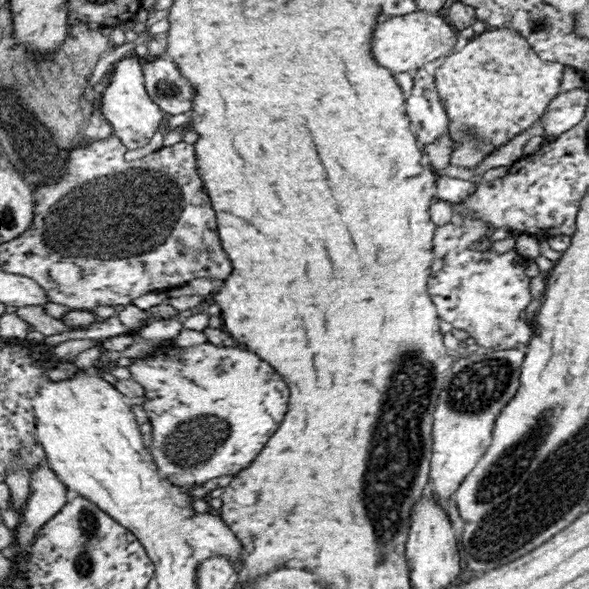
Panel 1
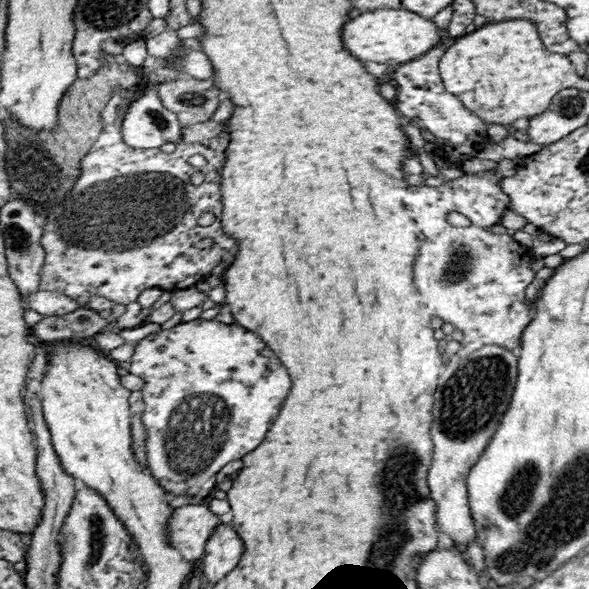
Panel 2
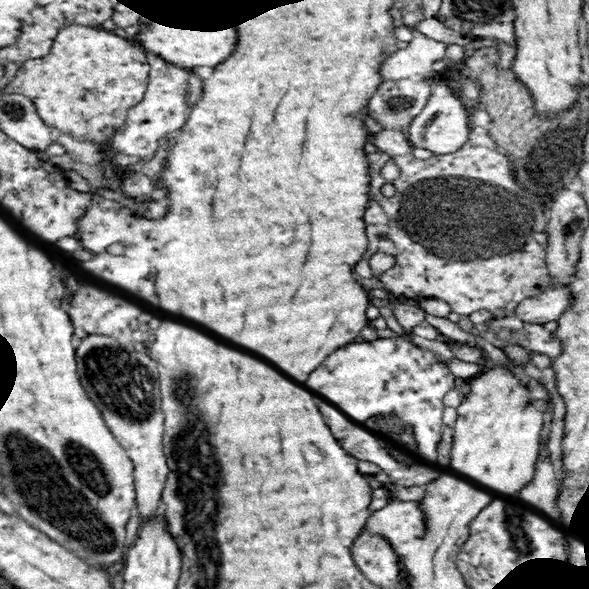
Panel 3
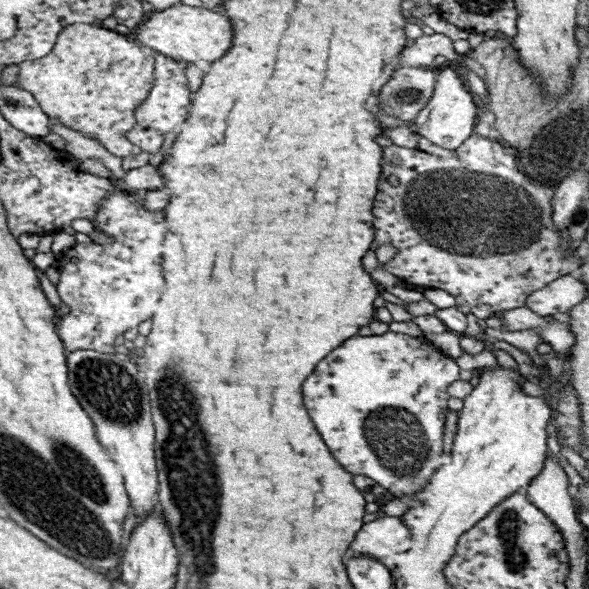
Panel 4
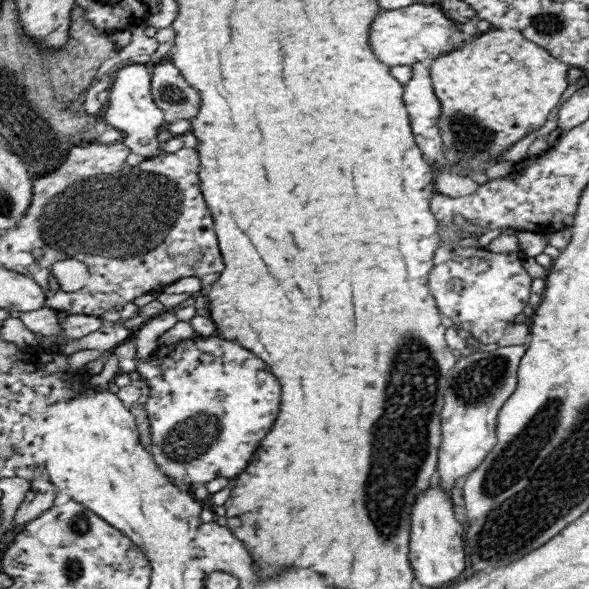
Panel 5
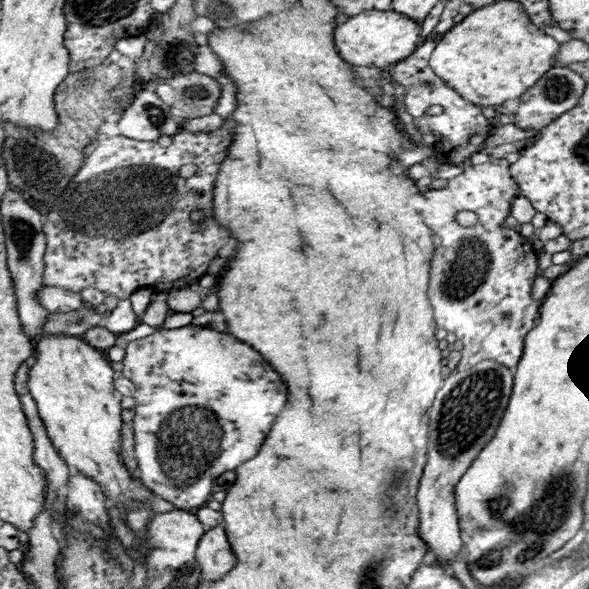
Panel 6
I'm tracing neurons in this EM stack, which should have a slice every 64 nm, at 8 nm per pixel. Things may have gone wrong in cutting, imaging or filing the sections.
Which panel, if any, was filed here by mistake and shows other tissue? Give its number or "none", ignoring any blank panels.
none

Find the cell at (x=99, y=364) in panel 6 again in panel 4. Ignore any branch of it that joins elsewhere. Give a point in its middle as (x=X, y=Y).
(x=499, y=443)

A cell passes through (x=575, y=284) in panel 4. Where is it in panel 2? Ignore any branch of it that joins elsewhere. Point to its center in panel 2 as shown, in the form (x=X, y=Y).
(x=50, y=303)

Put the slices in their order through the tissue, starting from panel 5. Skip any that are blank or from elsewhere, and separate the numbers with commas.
5, 1, 4, 3, 2, 6

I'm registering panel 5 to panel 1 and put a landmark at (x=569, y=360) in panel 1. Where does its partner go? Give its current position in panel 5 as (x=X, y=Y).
(x=568, y=358)

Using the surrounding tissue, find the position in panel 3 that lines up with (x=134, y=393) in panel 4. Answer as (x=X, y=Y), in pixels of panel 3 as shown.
(x=142, y=379)

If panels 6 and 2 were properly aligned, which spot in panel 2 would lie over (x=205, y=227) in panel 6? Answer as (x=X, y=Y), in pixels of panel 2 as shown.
(x=217, y=229)

